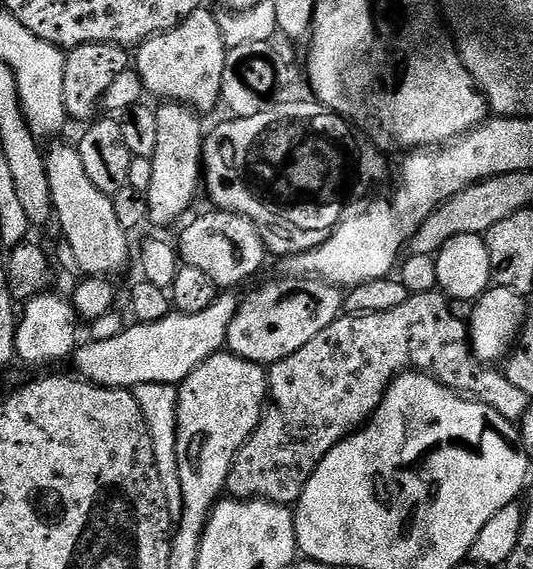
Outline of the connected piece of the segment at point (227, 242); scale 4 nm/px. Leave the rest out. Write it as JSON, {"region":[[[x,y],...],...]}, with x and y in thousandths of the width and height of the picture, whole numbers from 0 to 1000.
{"region":[[[392,367],[392,376],[375,376],[338,411],[334,445],[338,459],[356,471],[371,471],[402,492],[407,506],[443,506],[463,489],[473,489],[495,467],[499,441],[488,399],[452,376],[422,369]]]}

